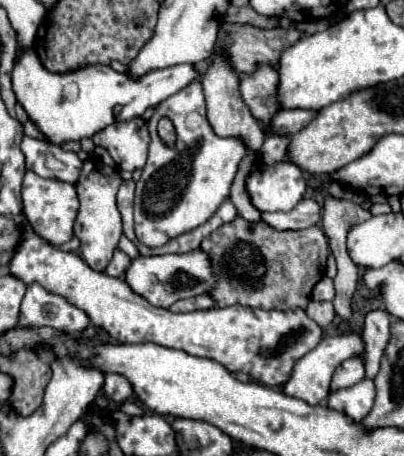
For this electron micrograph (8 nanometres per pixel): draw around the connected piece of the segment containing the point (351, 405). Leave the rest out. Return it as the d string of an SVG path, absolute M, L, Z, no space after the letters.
M362 379L360 383L352 385L348 389L340 389L336 393L330 393L328 407L346 413L354 421L360 421L370 413L372 405L374 405L374 397L376 397L374 381Z

